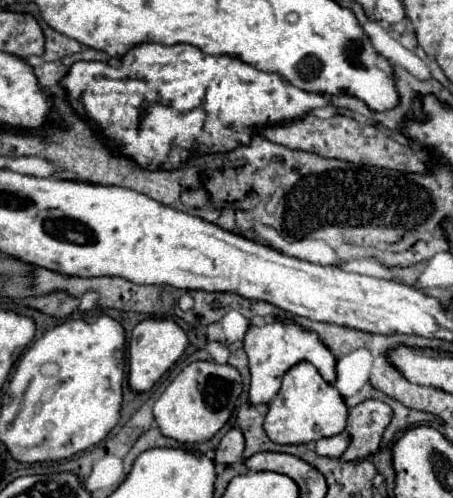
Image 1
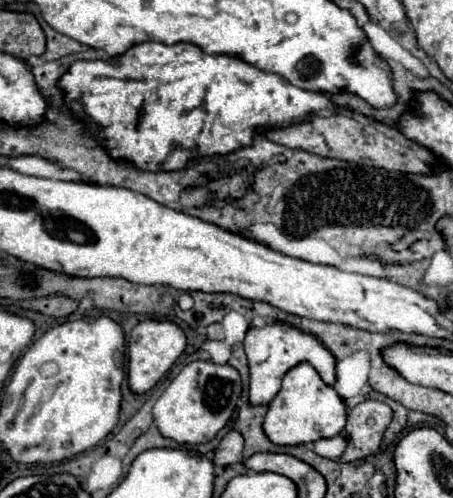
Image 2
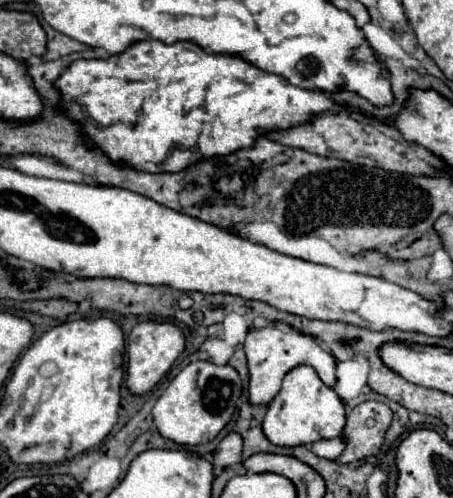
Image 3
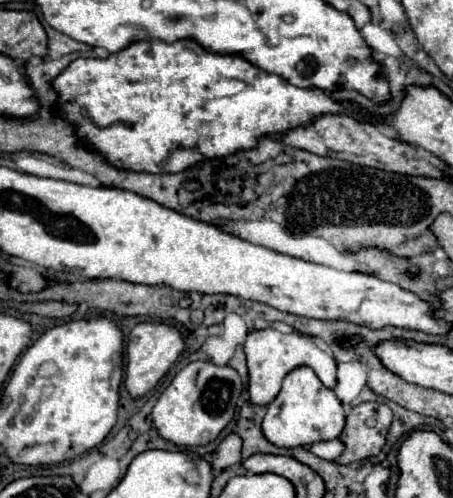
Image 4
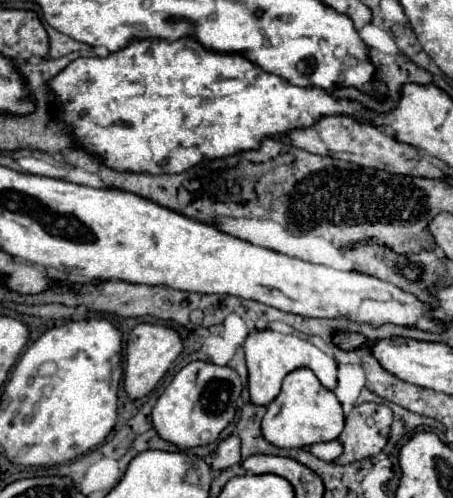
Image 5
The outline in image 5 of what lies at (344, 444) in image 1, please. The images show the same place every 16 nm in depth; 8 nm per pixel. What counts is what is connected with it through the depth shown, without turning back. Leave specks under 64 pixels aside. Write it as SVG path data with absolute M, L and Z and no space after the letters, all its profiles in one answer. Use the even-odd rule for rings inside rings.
M330 440L330 442L318 442L318 444L312 444L310 446L310 452L322 460L328 460L328 462L334 462L340 454L342 454L342 444L338 440Z

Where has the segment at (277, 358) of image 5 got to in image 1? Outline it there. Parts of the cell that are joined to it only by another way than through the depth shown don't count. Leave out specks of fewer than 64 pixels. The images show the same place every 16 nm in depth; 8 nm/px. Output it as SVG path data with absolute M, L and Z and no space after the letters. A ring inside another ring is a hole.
M276 318L262 326L250 326L244 336L244 352L248 354L250 360L250 374L252 374L250 402L252 404L268 404L280 390L284 372L302 360L312 362L326 382L332 384L336 380L336 358L326 348L318 332L302 328L290 318Z

